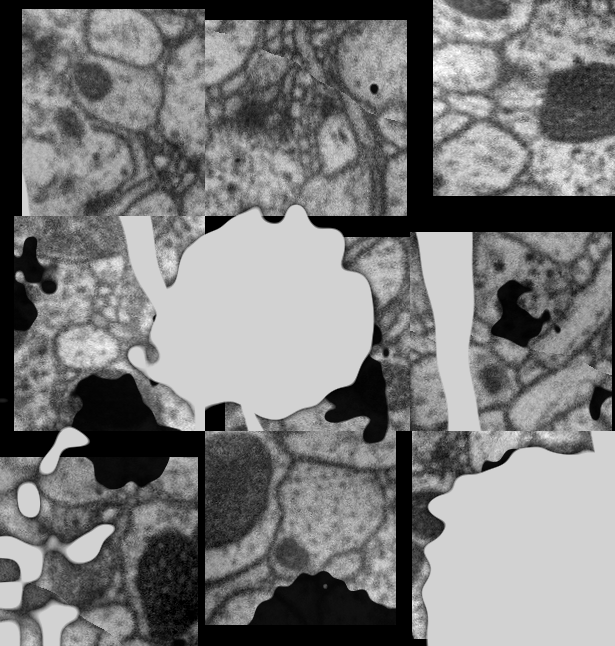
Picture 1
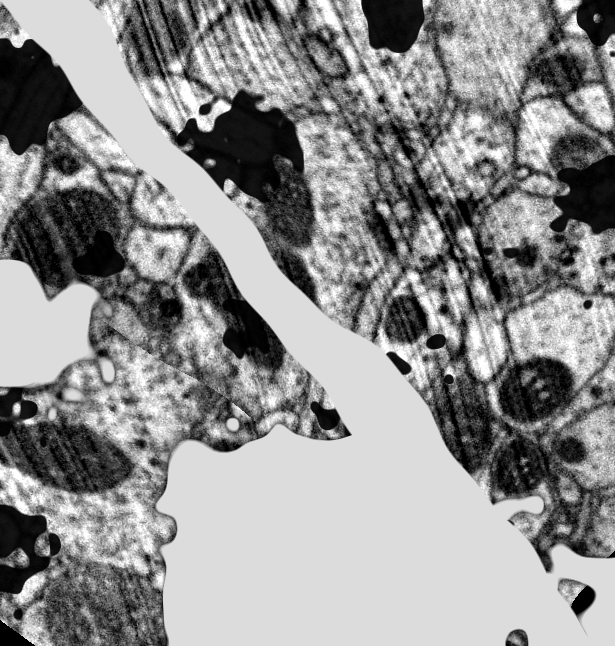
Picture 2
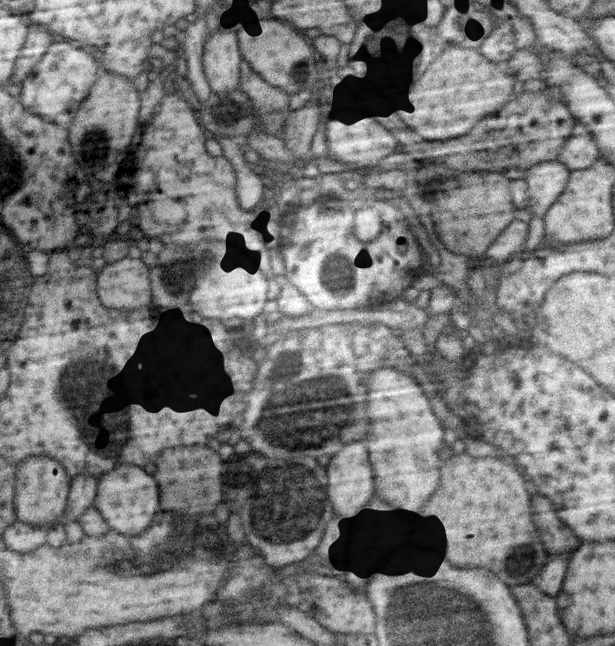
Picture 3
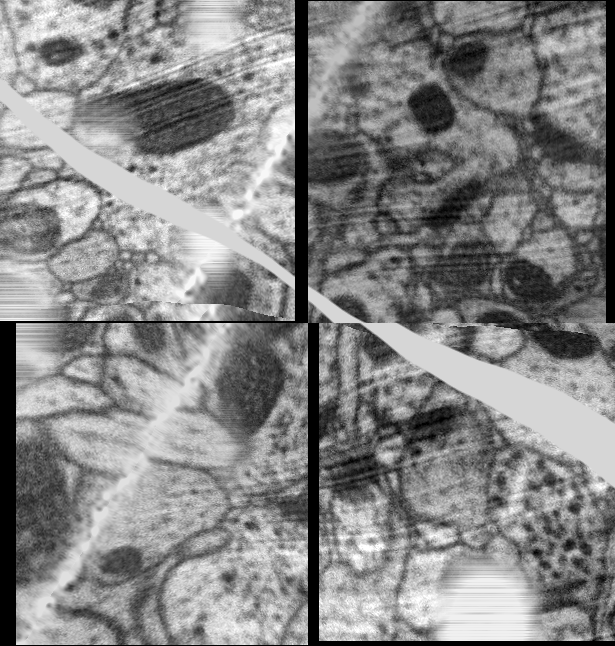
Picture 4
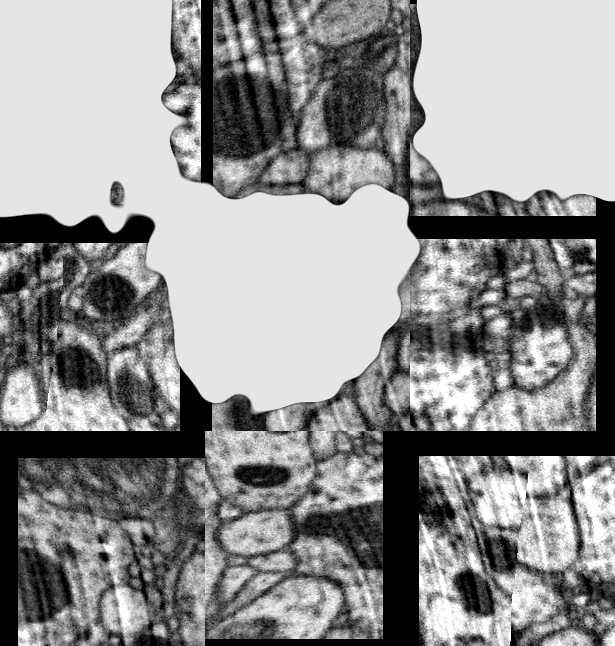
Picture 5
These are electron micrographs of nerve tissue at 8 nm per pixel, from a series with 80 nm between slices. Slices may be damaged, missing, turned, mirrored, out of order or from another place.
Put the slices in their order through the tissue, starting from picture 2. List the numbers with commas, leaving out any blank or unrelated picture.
2, 4, 5, 1, 3

